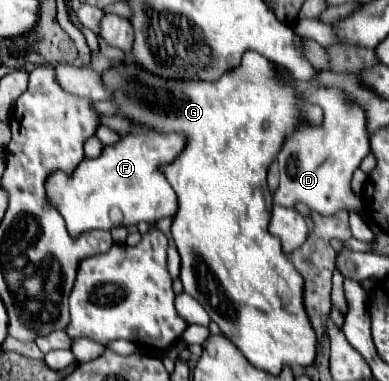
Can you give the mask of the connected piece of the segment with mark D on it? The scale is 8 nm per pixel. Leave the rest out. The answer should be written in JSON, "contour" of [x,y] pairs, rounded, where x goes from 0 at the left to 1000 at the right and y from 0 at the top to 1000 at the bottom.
{"contour":[[[823,228],[792,260],[833,281],[833,318],[823,328],[781,328],[735,365],[715,407],[720,491],[704,512],[704,533],[725,543],[781,533],[833,570],[848,570],[869,554],[931,554],[936,538],[905,501],[900,475],[905,454],[951,396],[936,291],[925,276],[910,276],[905,286],[889,281],[884,244],[859,228]]]}

